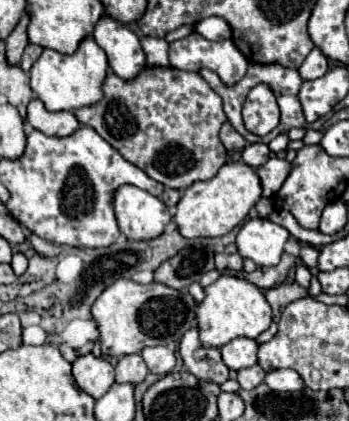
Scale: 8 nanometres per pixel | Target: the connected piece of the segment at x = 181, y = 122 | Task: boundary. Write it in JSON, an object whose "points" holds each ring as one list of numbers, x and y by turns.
{"points":[[148,66,134,80,122,80,110,72,106,76,102,90,104,90,102,102,76,110,74,112,76,118,80,120,80,124,94,128,128,162,144,170,156,182,168,188,186,190,198,180,214,178,220,166,226,162,228,154,218,138,218,130,226,122,226,114,222,110,222,98,208,86,208,82,202,76,198,76,198,72]]}

